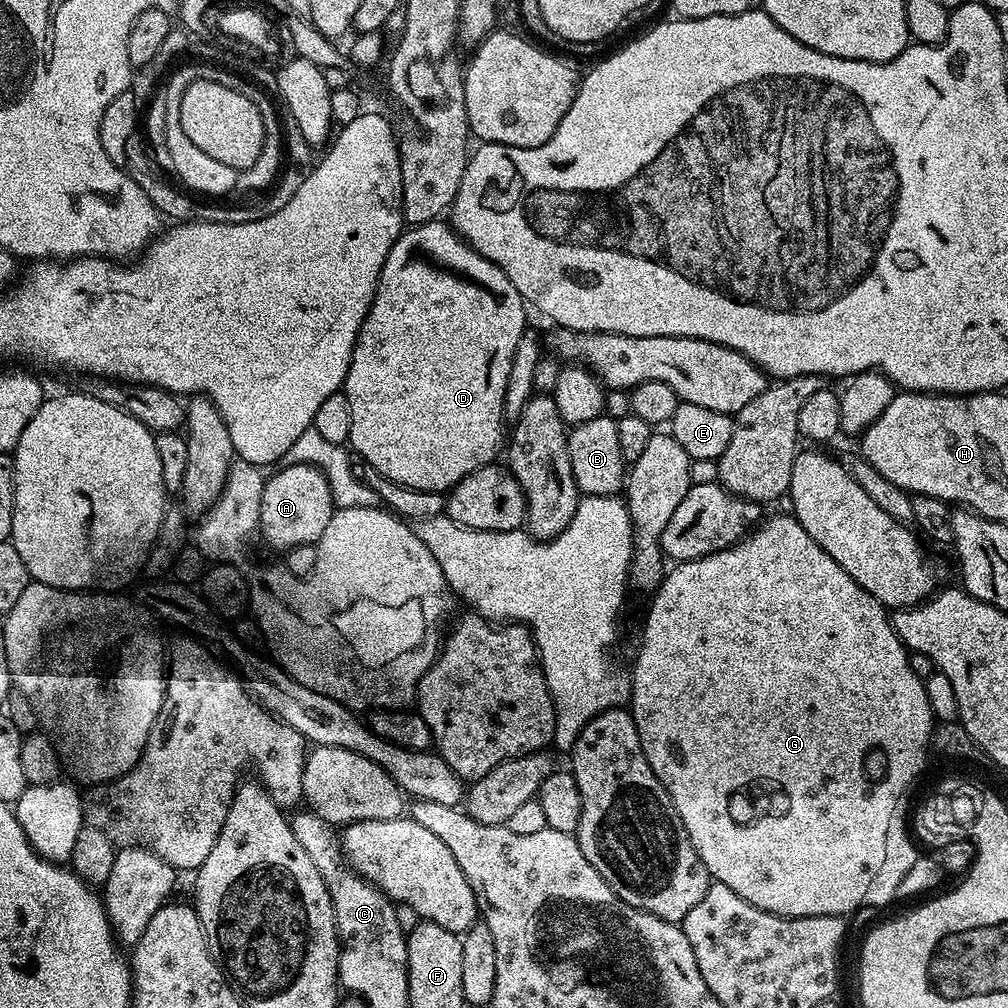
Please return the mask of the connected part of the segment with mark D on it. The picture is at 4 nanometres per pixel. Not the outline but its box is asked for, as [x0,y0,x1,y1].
[342,219,526,493]

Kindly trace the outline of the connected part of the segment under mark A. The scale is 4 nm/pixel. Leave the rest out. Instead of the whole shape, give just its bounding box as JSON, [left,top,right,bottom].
[259,464,332,550]

